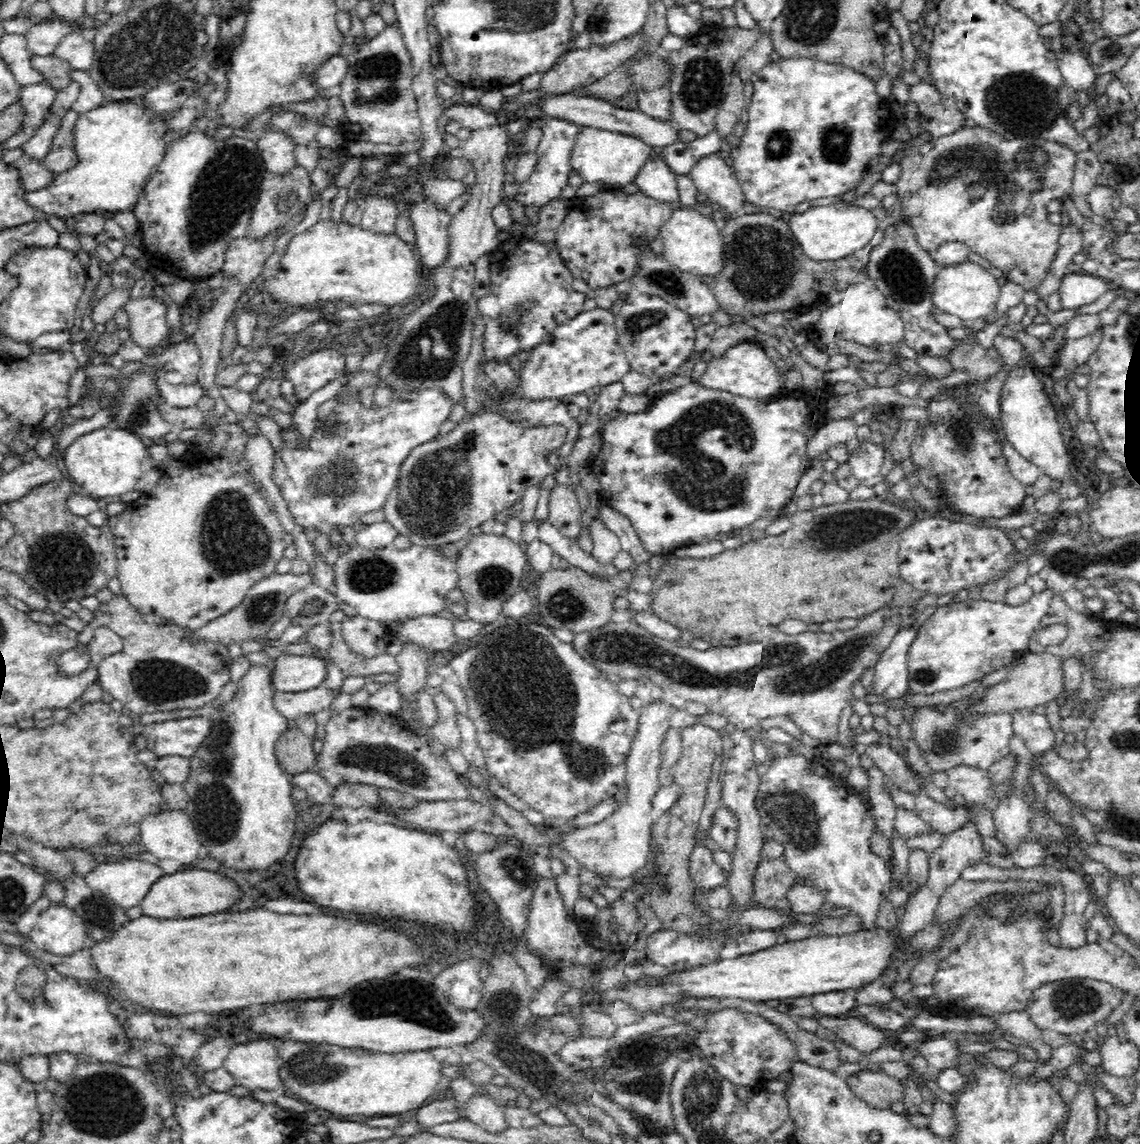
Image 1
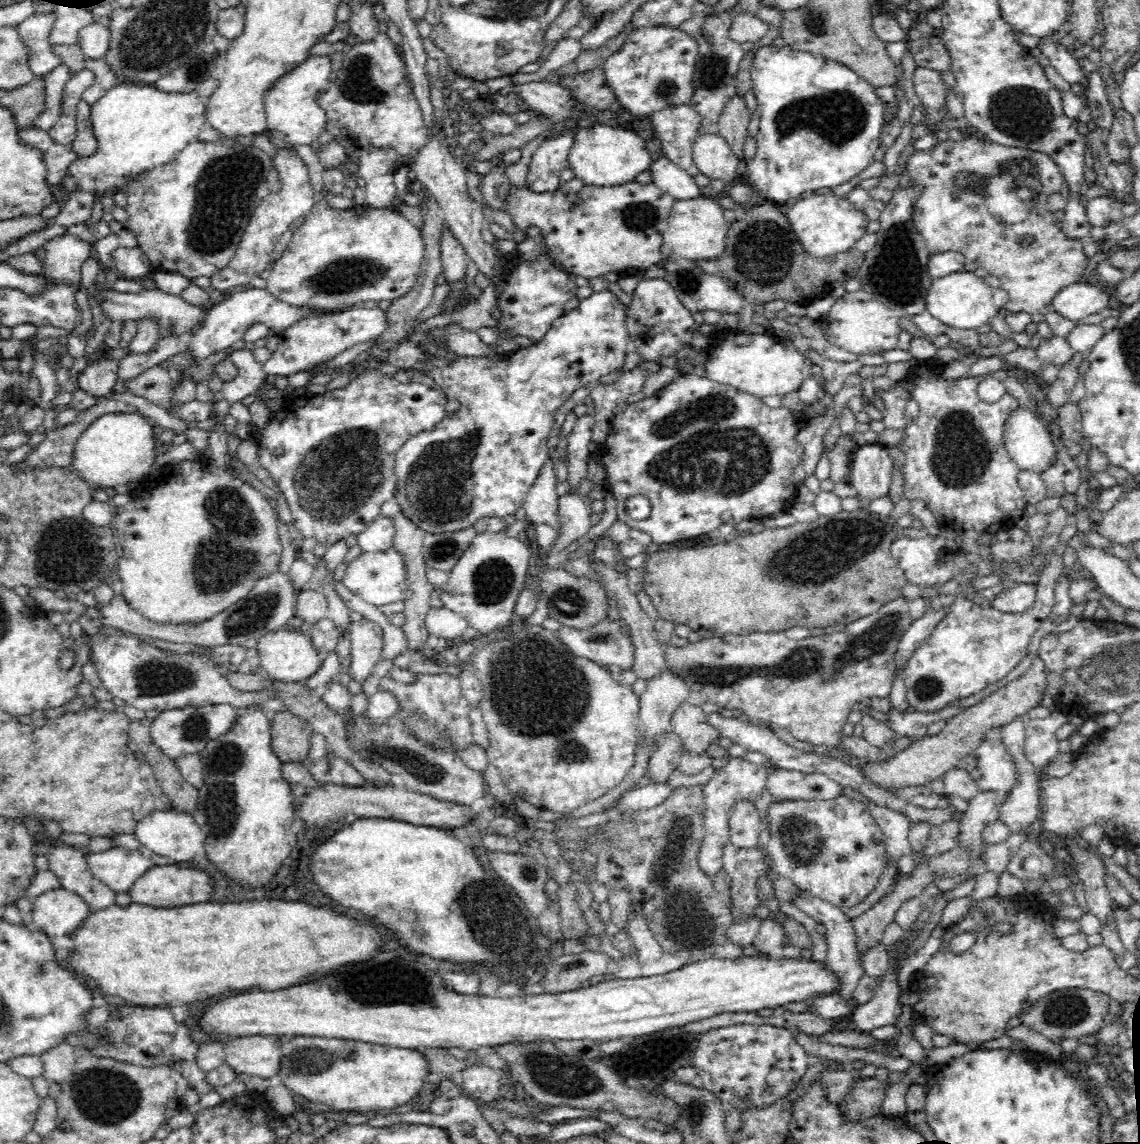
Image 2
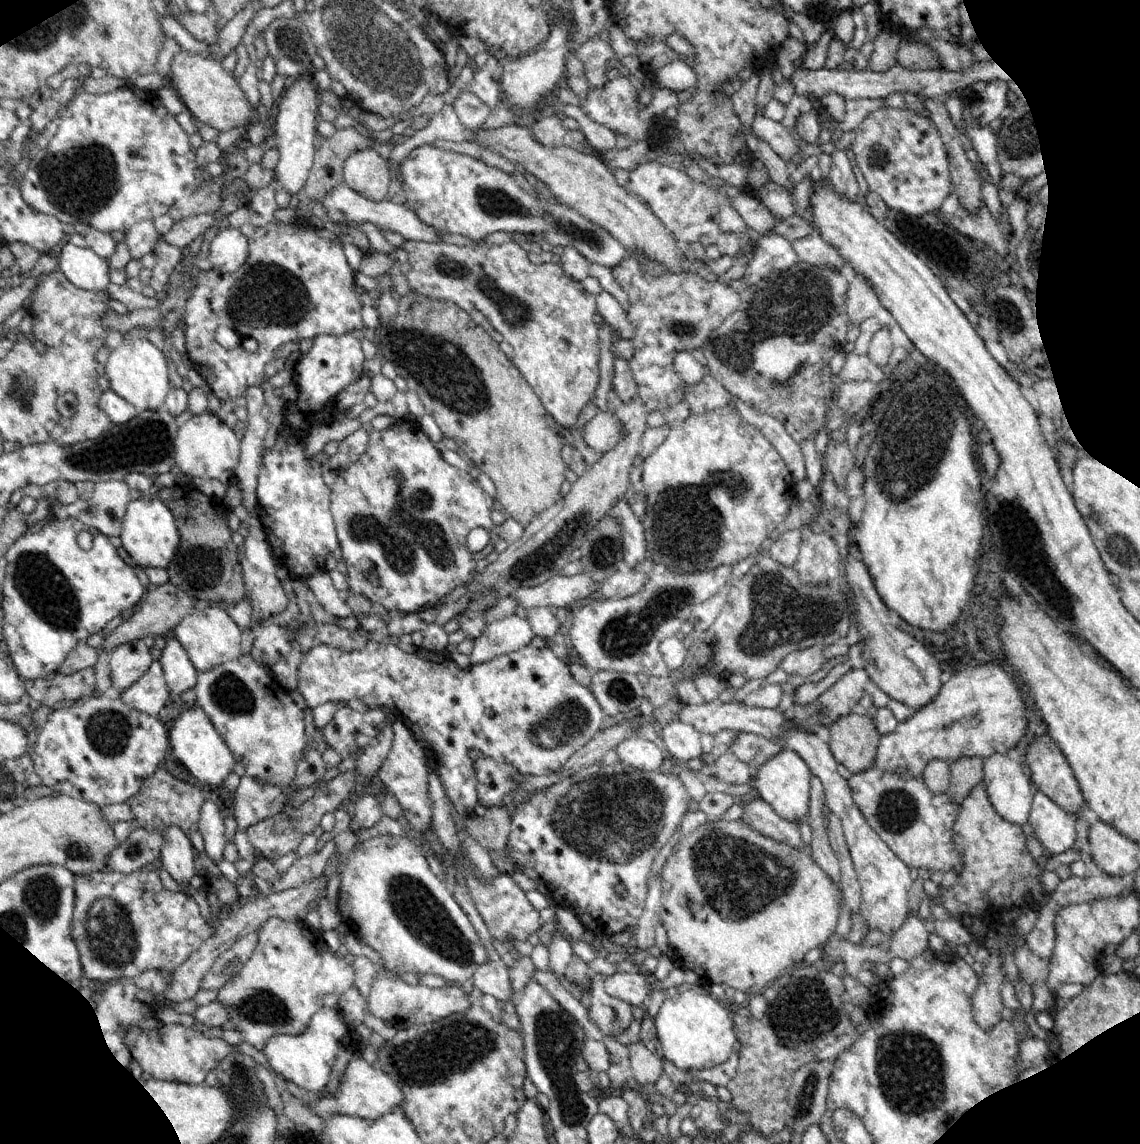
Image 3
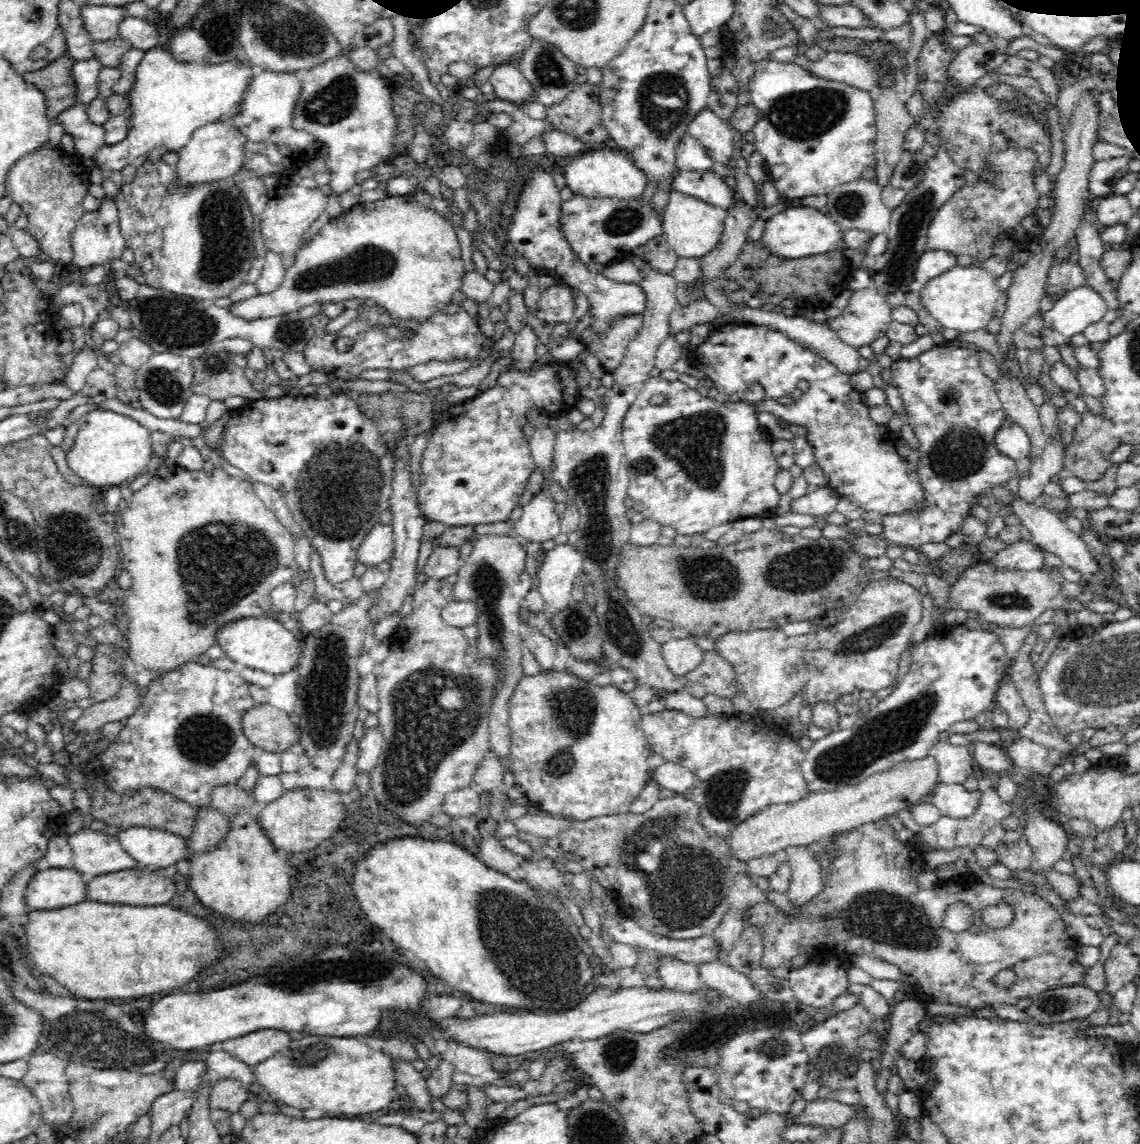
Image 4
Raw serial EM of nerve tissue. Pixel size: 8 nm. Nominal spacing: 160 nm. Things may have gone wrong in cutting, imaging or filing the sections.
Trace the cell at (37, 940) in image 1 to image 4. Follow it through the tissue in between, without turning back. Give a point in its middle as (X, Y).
(53, 888)

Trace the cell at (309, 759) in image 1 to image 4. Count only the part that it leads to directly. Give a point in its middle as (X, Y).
(273, 731)

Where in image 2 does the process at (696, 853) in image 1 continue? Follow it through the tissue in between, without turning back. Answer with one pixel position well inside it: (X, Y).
(739, 781)

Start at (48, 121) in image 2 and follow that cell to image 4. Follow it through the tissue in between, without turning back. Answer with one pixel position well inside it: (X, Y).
(87, 73)

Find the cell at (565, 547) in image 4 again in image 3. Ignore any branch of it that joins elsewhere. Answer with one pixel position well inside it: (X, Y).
(561, 590)

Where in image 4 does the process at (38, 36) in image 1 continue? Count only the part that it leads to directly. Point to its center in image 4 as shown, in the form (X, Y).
(101, 23)

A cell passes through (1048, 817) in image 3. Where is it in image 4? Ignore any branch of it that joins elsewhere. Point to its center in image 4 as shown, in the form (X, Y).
(95, 853)

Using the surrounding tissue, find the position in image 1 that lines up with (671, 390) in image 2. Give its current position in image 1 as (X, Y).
(668, 398)

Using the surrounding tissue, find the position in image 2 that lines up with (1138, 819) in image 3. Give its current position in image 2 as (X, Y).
(70, 937)

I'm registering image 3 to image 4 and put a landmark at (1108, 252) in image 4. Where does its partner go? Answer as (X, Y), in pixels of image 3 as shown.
(22, 270)

